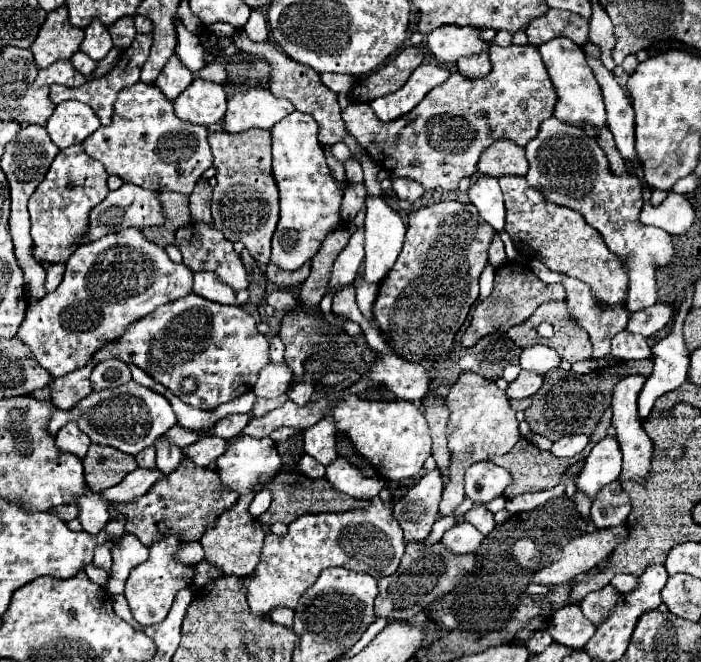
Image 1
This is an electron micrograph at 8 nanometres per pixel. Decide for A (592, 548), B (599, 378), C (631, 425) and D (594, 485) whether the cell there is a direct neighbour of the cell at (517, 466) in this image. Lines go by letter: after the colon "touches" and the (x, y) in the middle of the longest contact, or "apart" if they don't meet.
A: apart
B: touches (600, 418)
C: touches (612, 415)
D: touches (594, 446)

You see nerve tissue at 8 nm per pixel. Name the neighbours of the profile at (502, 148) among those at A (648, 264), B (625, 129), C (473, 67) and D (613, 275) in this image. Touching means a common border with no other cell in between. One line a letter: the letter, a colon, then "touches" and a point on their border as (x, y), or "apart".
A: touches (526, 160)
B: apart
C: apart
D: touches (511, 174)

